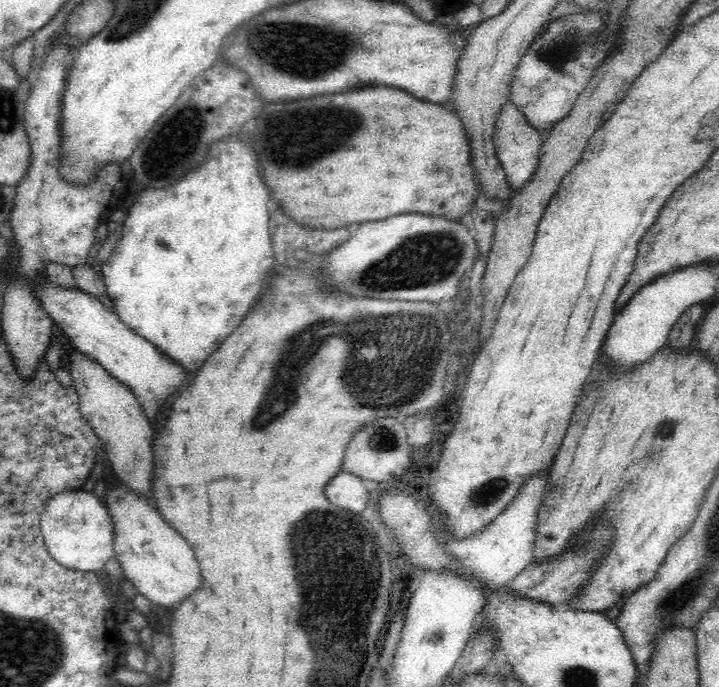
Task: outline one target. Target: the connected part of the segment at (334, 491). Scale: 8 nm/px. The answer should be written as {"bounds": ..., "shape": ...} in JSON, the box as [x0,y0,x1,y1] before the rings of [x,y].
{"bounds":[324,470,373,514],"shape":[[[344,470],[326,483],[324,494],[333,505],[356,514],[369,506],[373,498],[364,487],[362,478]]]}

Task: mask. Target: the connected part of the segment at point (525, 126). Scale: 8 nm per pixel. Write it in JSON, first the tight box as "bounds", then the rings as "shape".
{"bounds":[492,100,543,195],"shape":[[[508,100],[502,104],[502,108],[496,116],[492,140],[496,149],[496,156],[504,169],[506,180],[511,186],[512,195],[530,180],[530,176],[534,174],[534,170],[538,166],[538,154],[540,154],[540,146],[543,142],[540,134],[541,132],[526,120],[526,117],[513,101]]]}

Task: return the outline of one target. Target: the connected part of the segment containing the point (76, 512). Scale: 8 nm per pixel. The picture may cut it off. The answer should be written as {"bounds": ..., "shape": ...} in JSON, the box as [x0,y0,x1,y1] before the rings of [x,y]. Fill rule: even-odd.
{"bounds":[40,490,114,570],"shape":[[[66,490],[49,498],[40,513],[40,530],[50,556],[68,570],[102,570],[114,556],[112,517],[96,491]]]}

